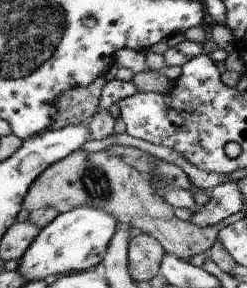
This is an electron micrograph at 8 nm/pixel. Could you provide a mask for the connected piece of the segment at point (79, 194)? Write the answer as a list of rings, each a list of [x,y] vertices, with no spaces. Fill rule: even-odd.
[[[76,150],[52,163],[28,187],[20,209],[31,211],[52,207],[59,214],[76,207],[92,207],[106,211],[118,226],[127,226],[134,233],[145,233],[160,243],[166,254],[188,261],[192,255],[208,251],[217,239],[220,223],[200,229],[189,221],[178,219],[173,207],[168,205],[146,178],[134,167],[128,167],[120,157],[106,150],[88,152]]]

